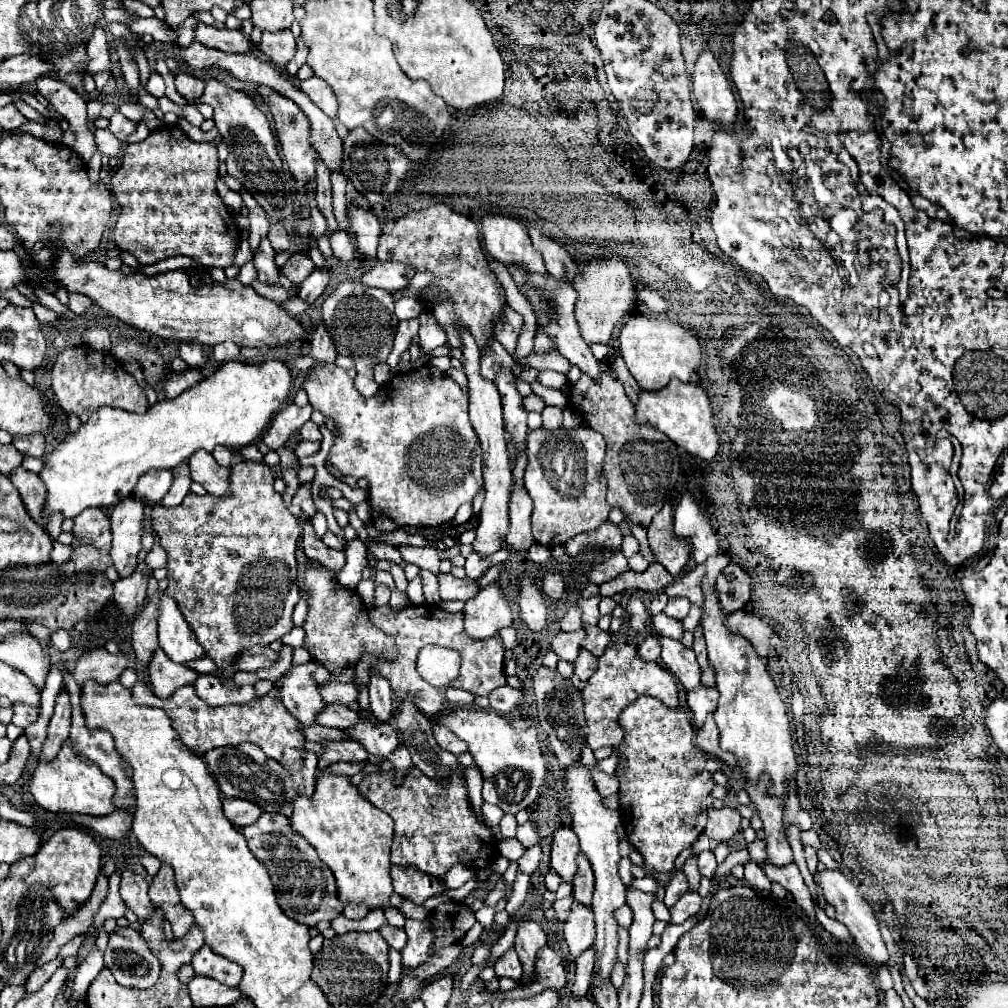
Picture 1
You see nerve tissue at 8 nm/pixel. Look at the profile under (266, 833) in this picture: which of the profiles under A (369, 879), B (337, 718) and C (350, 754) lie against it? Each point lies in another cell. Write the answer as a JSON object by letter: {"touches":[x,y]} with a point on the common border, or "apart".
{"A":{"touches":[319,858]},"B":"apart","C":"apart"}

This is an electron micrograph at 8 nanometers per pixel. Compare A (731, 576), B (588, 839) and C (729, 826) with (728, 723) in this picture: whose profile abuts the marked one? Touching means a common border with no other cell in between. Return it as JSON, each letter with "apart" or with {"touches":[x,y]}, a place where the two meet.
{"A":{"touches":[719,602]},"B":"apart","C":"apart"}

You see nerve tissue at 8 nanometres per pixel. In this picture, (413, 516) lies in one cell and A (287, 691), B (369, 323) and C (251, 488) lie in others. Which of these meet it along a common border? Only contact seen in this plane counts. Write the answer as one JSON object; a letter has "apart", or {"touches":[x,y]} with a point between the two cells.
{"A":"apart","B":{"touches":[359,391]},"C":"apart"}

